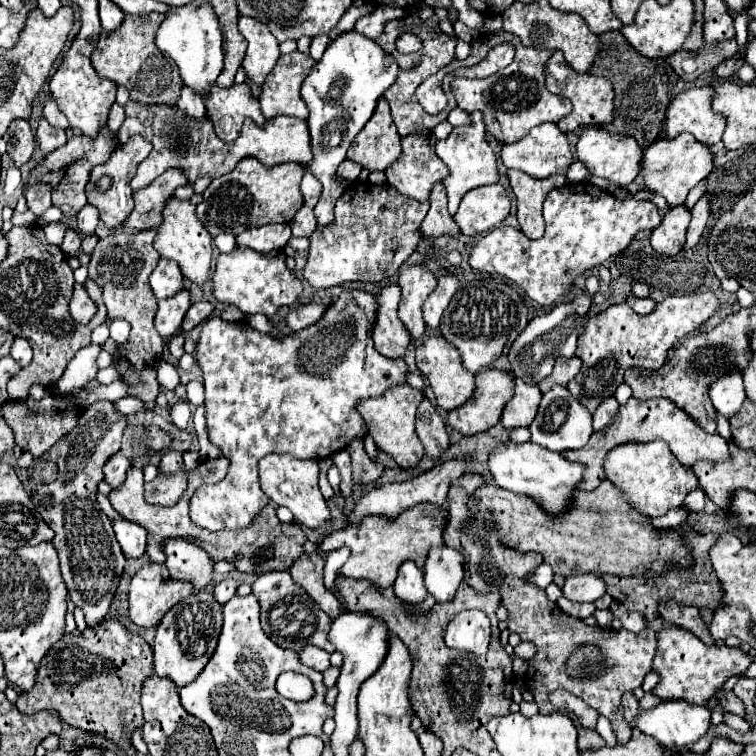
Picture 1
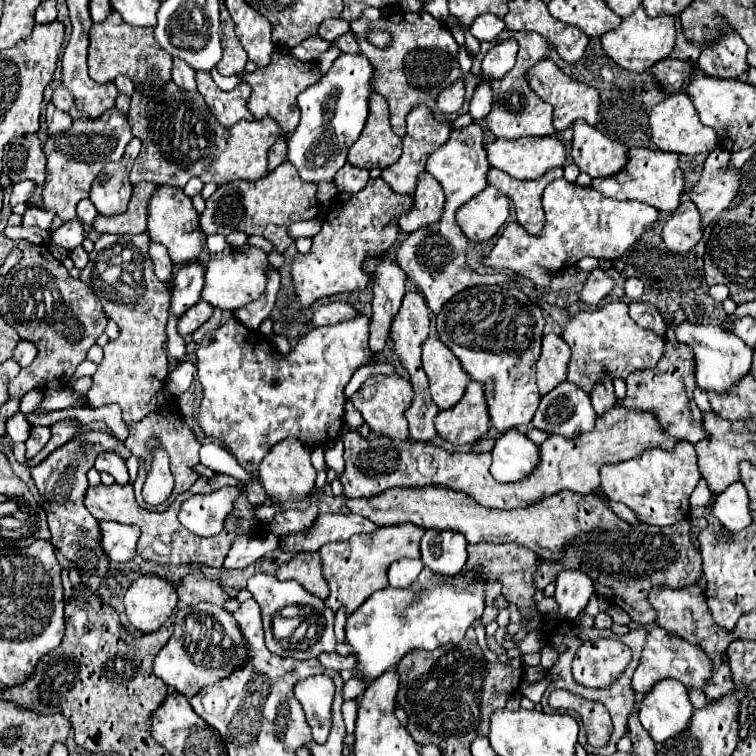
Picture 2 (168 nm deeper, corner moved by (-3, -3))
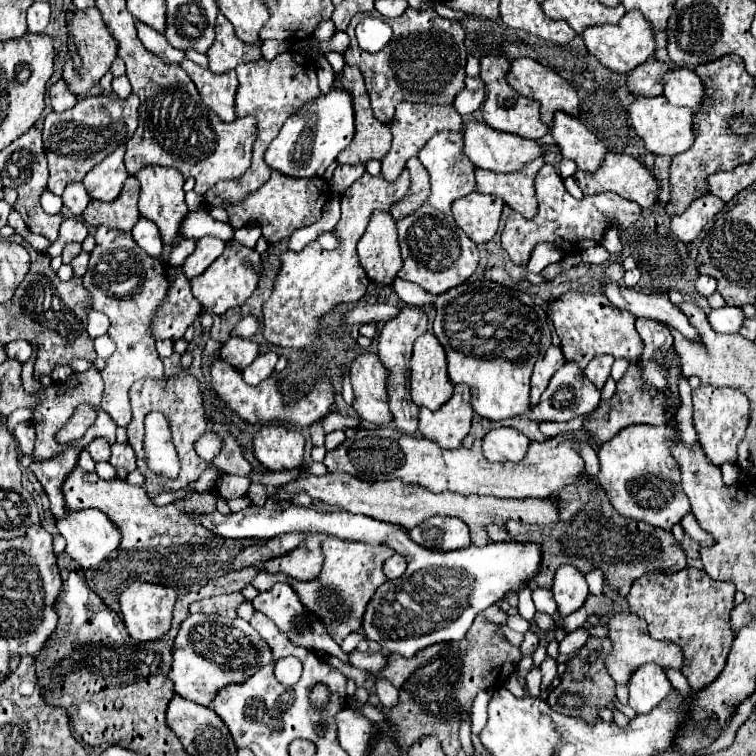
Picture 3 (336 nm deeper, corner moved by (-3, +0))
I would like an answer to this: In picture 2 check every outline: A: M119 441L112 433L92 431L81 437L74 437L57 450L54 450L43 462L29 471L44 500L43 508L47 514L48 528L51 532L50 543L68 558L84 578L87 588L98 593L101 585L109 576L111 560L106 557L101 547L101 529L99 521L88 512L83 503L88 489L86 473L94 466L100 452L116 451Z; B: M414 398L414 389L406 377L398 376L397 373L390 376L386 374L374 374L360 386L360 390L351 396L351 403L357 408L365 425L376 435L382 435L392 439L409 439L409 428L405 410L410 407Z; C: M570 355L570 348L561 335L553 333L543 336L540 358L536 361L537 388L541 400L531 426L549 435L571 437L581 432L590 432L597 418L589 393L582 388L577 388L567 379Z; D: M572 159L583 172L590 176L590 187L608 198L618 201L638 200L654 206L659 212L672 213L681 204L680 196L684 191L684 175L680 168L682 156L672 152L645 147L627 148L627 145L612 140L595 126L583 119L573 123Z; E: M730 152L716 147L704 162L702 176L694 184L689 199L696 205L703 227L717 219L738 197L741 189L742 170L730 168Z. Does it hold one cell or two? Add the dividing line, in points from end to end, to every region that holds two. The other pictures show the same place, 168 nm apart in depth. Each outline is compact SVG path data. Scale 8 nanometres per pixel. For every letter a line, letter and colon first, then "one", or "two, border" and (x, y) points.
A: one
B: one
C: two, border (567, 379), (554, 387), (541, 396)
D: two, border (629, 149), (628, 158), (619, 171), (612, 175), (599, 176), (593, 179)
E: one

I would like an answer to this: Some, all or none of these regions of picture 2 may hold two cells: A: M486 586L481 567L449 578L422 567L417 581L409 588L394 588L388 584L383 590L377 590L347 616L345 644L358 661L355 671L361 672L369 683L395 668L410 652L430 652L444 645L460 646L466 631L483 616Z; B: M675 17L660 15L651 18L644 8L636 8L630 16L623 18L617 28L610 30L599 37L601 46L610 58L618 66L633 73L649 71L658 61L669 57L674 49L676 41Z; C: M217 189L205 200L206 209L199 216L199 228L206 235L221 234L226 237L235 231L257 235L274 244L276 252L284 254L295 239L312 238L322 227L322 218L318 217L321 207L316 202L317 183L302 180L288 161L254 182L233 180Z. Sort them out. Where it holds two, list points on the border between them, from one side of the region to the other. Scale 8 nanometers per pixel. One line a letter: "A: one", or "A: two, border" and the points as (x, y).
A: one
B: one
C: two, border (317, 217), (294, 222), (288, 229), (288, 233), (294, 239)

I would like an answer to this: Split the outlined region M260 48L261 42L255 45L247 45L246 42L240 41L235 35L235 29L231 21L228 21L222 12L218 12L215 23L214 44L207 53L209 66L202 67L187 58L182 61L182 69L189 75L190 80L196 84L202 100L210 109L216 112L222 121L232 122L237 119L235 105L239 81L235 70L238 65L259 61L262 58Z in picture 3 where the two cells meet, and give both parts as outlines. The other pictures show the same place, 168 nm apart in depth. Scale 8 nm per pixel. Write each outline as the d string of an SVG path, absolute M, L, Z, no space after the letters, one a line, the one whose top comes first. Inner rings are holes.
M218 12L215 23L215 40L207 53L212 73L222 74L236 70L238 65L259 61L261 42L247 45L235 35L231 21L222 12Z
M187 58L182 61L181 67L196 84L204 103L215 111L222 121L232 122L237 119L235 105L239 81L235 70L216 74Z

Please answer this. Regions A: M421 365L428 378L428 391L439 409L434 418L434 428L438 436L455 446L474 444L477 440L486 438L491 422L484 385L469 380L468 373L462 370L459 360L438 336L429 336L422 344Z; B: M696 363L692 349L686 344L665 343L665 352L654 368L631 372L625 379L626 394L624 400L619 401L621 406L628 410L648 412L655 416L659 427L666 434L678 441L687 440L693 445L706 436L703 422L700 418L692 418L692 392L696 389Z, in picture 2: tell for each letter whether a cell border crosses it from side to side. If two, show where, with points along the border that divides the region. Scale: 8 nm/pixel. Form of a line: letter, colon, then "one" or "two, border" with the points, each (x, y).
A: two, border (470, 380), (461, 398), (449, 408), (439, 411)
B: one

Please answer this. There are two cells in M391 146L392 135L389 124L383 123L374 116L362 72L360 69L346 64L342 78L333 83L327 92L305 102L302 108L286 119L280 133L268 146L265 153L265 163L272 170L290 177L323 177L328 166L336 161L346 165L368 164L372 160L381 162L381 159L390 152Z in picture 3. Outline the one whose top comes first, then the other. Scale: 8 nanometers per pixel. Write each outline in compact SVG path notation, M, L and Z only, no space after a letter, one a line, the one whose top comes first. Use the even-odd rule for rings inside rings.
M346 64L342 73L342 78L337 80L339 86L343 89L350 90L353 96L356 134L354 140L338 155L337 162L346 165L368 164L375 160L381 162L381 159L390 152L392 146L392 135L389 124L383 123L374 116L370 97L366 91L364 76L360 69Z
M338 82L333 83L327 92L320 96L305 102L302 108L286 119L280 133L268 146L265 153L265 163L274 171L278 171L286 176L295 178L323 177L324 171L328 169L331 163L337 161L338 155L342 152L356 134L355 113L353 96L350 90L343 89Z

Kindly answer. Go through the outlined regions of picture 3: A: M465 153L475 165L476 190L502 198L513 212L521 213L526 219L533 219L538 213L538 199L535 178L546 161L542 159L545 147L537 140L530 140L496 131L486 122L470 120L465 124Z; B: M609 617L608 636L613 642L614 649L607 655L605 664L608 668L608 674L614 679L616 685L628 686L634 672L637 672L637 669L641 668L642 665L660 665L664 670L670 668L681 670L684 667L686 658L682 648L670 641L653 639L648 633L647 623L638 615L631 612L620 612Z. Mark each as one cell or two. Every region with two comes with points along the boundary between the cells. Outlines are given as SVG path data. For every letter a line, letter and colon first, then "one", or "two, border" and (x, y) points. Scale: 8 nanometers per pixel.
A: two, border (541, 157), (537, 157), (515, 172), (497, 172), (487, 168), (475, 168)
B: one

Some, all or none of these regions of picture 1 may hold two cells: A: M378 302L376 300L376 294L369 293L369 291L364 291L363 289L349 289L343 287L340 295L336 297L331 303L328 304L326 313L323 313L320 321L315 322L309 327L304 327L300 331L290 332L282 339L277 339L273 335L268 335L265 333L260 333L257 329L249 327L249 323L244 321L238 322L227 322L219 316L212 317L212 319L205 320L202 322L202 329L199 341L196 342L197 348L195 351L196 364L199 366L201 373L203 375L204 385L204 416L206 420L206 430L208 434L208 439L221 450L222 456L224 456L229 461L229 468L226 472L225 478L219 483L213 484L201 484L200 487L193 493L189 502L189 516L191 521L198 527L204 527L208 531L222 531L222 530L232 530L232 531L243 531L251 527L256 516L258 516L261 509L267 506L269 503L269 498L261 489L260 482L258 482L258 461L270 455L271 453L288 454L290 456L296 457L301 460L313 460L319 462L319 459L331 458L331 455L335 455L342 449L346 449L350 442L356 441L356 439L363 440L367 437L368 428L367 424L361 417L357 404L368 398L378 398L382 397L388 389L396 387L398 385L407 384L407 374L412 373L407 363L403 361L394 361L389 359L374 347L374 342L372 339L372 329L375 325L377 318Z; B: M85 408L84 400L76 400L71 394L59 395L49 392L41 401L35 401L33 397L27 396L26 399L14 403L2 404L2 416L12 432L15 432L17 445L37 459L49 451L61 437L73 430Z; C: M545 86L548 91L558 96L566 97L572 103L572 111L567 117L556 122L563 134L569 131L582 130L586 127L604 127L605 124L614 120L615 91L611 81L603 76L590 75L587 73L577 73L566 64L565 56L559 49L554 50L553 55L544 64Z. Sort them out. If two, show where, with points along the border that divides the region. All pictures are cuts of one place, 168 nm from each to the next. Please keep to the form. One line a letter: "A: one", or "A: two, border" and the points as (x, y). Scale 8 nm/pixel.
A: one
B: one
C: one

